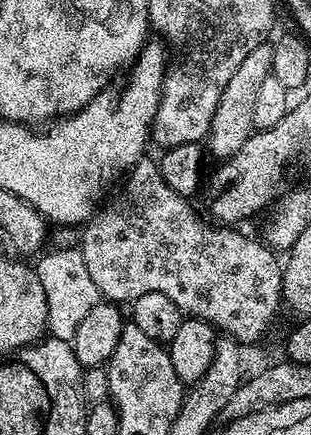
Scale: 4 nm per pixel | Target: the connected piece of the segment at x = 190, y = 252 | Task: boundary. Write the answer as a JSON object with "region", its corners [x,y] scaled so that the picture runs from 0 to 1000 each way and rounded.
{"region":[[[457,361],[428,379],[415,398],[392,414],[386,425],[360,441],[360,448],[302,487],[264,524],[267,540],[254,570],[270,591],[280,623],[289,625],[293,641],[302,644],[312,667],[322,669],[328,685],[357,697],[424,697],[473,674],[518,674],[537,678],[569,701],[585,722],[608,729],[633,729],[646,738],[669,738],[688,754],[717,763],[727,772],[756,777],[765,791],[794,793],[833,782],[881,738],[894,715],[904,715],[910,694],[907,683],[907,602],[887,595],[891,589],[875,570],[855,561],[842,563],[814,554],[781,538],[768,536],[768,526],[746,520],[698,520],[675,510],[659,513],[650,499],[633,490],[621,469],[605,455],[576,448],[540,430],[534,416],[521,407],[514,377],[492,363]]]}

